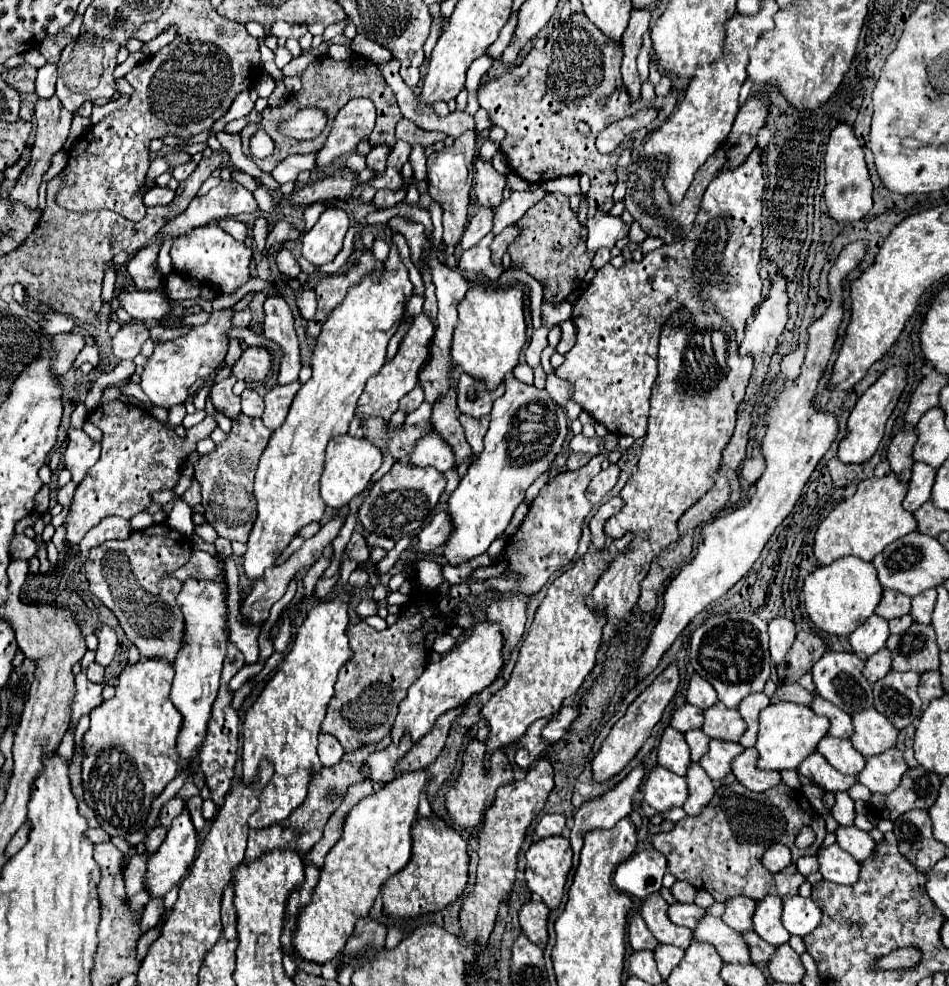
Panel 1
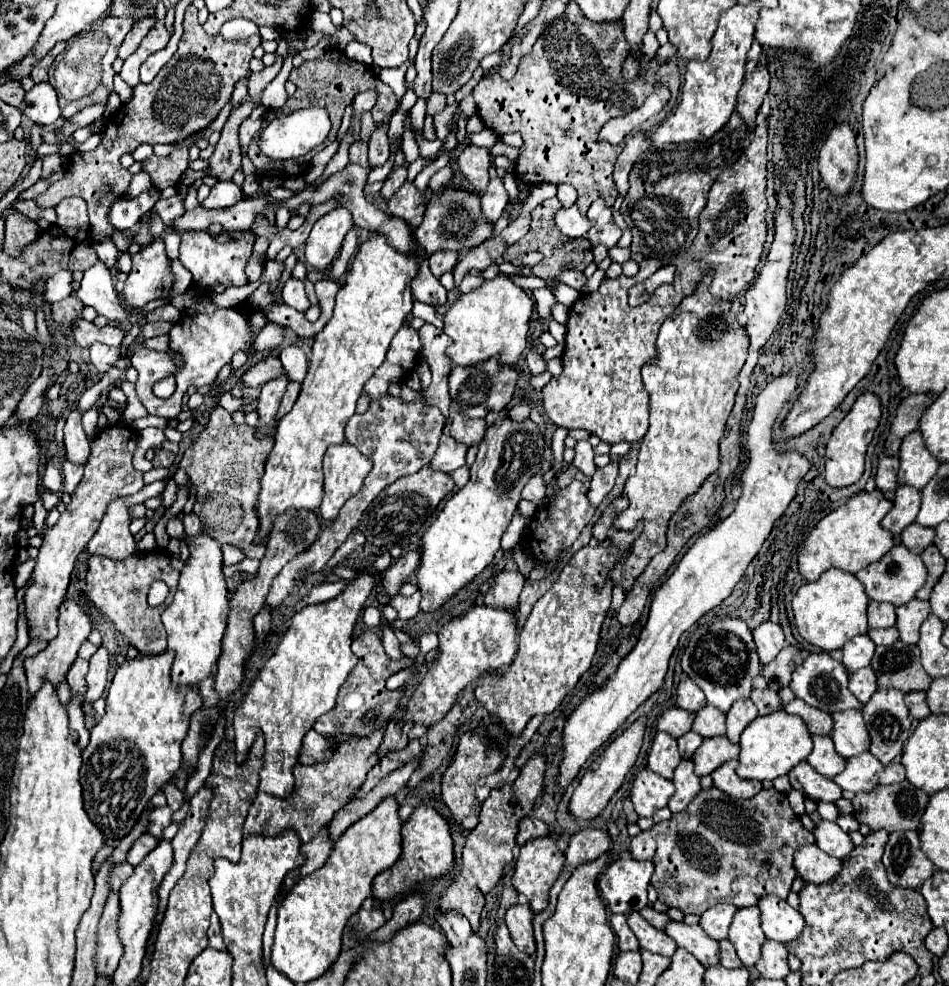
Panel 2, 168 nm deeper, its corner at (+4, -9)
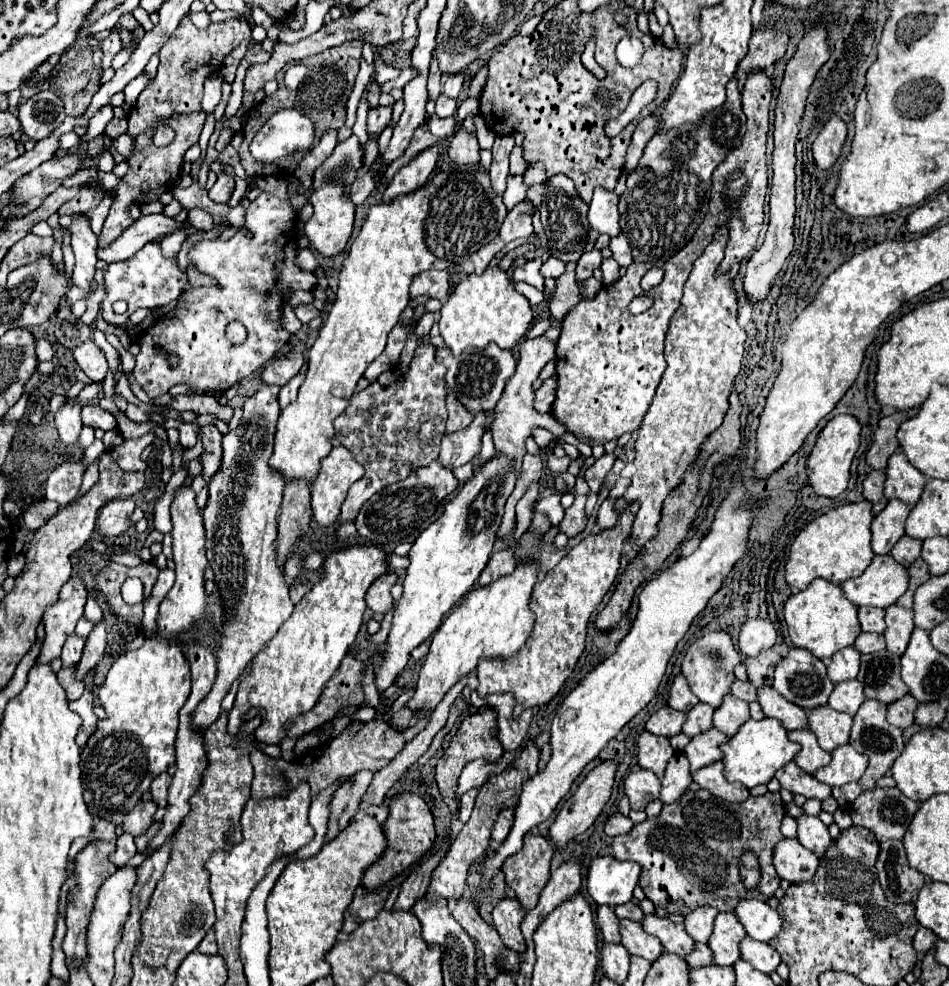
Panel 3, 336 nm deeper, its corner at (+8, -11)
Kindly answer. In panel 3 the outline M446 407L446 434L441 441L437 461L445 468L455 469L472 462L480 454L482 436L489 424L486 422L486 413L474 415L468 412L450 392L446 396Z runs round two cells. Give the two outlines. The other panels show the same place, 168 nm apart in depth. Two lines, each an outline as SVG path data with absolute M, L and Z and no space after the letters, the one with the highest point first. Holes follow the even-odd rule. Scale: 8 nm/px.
M448 393L446 396L446 407L448 410L448 417L446 421L446 433L456 433L464 428L468 428L469 424L474 420L474 413L468 412L463 404L457 401L456 396Z
M486 413L474 415L474 420L468 428L456 433L446 433L440 444L440 453L437 461L445 468L455 469L480 454L482 436L489 428L486 422Z

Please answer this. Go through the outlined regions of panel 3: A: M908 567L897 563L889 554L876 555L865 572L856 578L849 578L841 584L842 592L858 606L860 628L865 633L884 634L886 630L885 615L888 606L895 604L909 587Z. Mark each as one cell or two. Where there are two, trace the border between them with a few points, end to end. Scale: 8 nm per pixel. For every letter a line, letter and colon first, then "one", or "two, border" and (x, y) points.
A: two, border (858, 607), (860, 605), (870, 605), (885, 609)

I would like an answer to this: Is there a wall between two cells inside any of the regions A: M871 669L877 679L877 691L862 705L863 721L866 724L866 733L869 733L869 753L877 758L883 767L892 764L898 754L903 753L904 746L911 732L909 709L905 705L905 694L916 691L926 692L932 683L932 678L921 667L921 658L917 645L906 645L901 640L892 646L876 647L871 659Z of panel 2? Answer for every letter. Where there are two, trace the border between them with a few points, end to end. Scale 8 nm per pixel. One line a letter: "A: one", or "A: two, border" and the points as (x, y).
A: two, border (878, 689), (894, 688), (905, 693)

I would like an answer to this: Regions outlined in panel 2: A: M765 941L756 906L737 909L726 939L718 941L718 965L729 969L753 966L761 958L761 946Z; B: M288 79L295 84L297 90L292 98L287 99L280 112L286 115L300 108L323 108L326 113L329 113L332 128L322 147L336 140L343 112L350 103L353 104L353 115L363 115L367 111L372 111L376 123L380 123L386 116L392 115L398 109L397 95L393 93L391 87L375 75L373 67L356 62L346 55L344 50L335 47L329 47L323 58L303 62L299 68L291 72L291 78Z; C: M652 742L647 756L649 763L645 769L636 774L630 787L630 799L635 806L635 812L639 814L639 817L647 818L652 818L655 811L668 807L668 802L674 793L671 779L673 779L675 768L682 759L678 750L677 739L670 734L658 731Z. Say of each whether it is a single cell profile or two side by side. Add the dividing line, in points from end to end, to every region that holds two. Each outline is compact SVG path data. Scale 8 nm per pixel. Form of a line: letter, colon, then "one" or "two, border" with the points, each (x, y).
A: two, border (726, 938), (734, 952), (742, 965)
B: two, border (352, 102), (362, 90), (375, 88), (377, 90), (377, 99), (372, 110)
C: two, border (647, 767), (659, 774), (670, 780)

